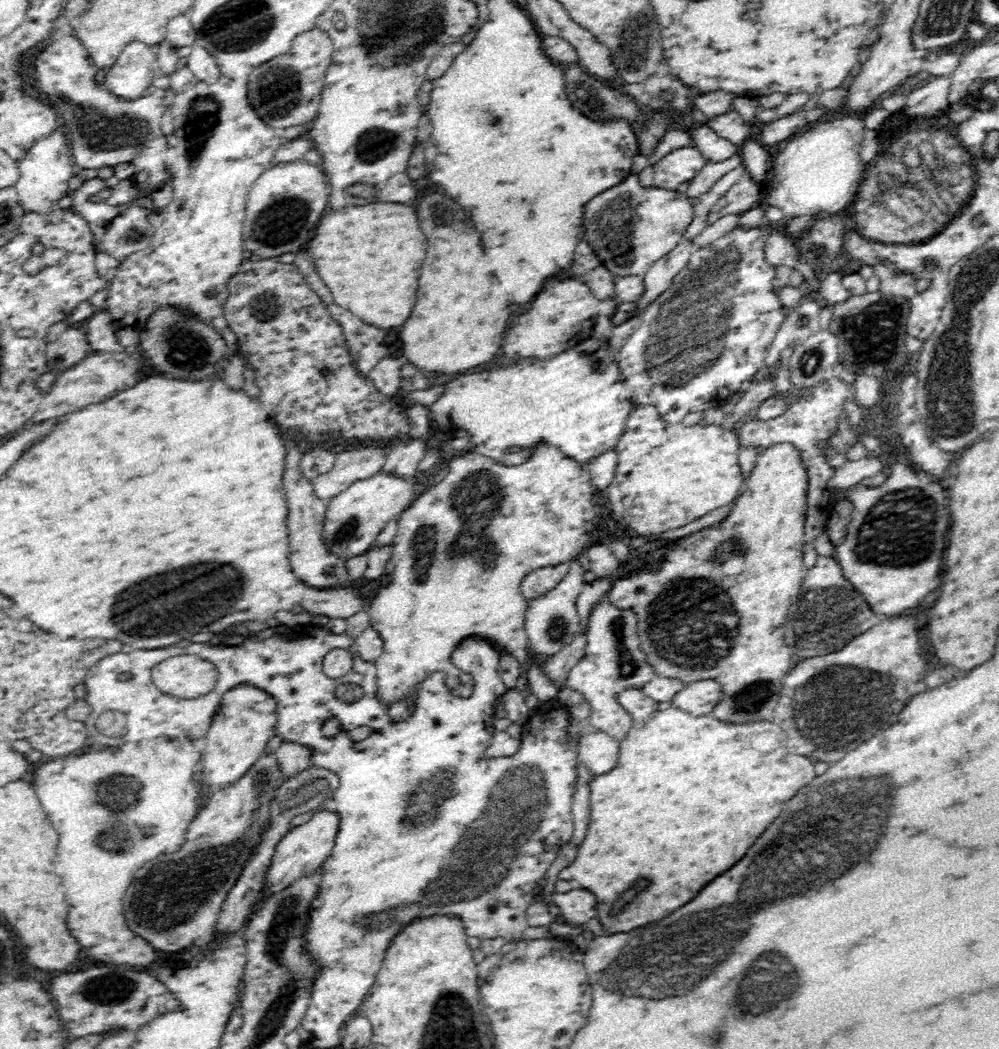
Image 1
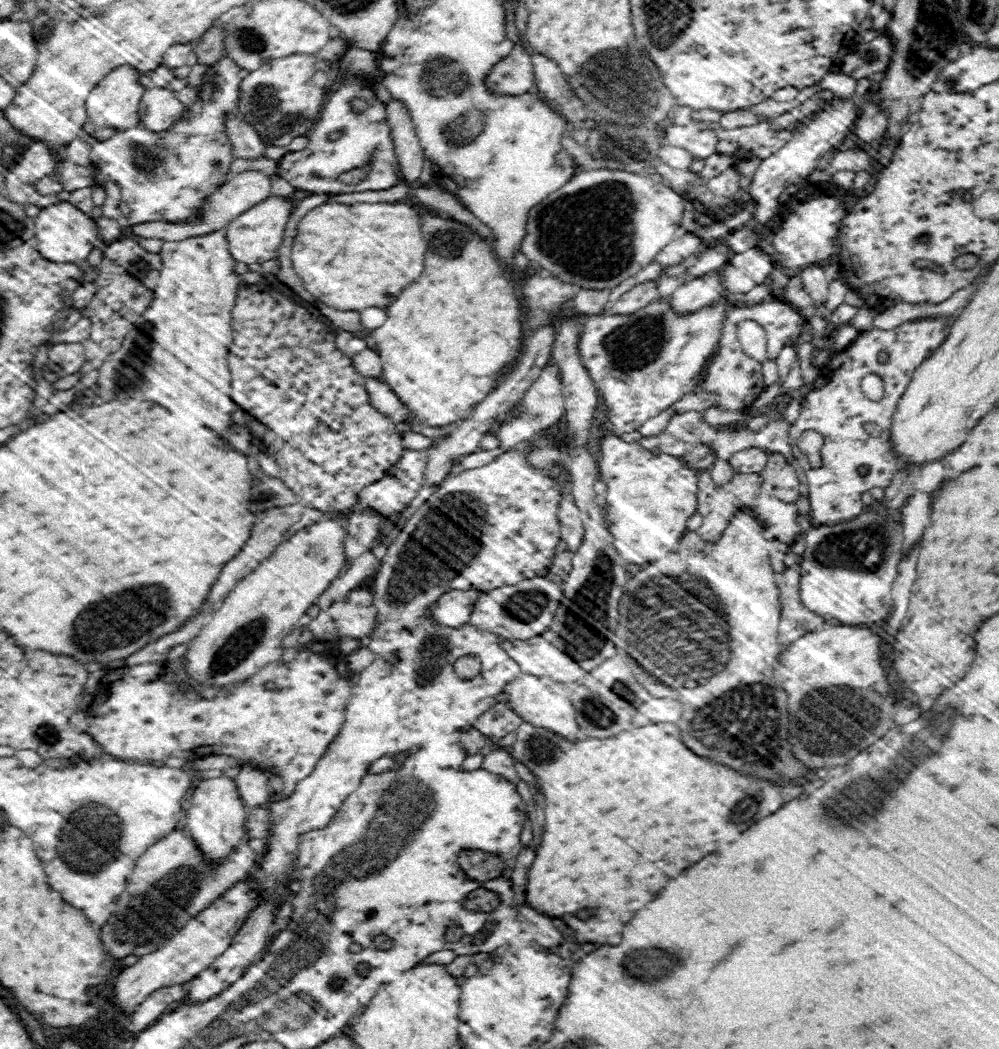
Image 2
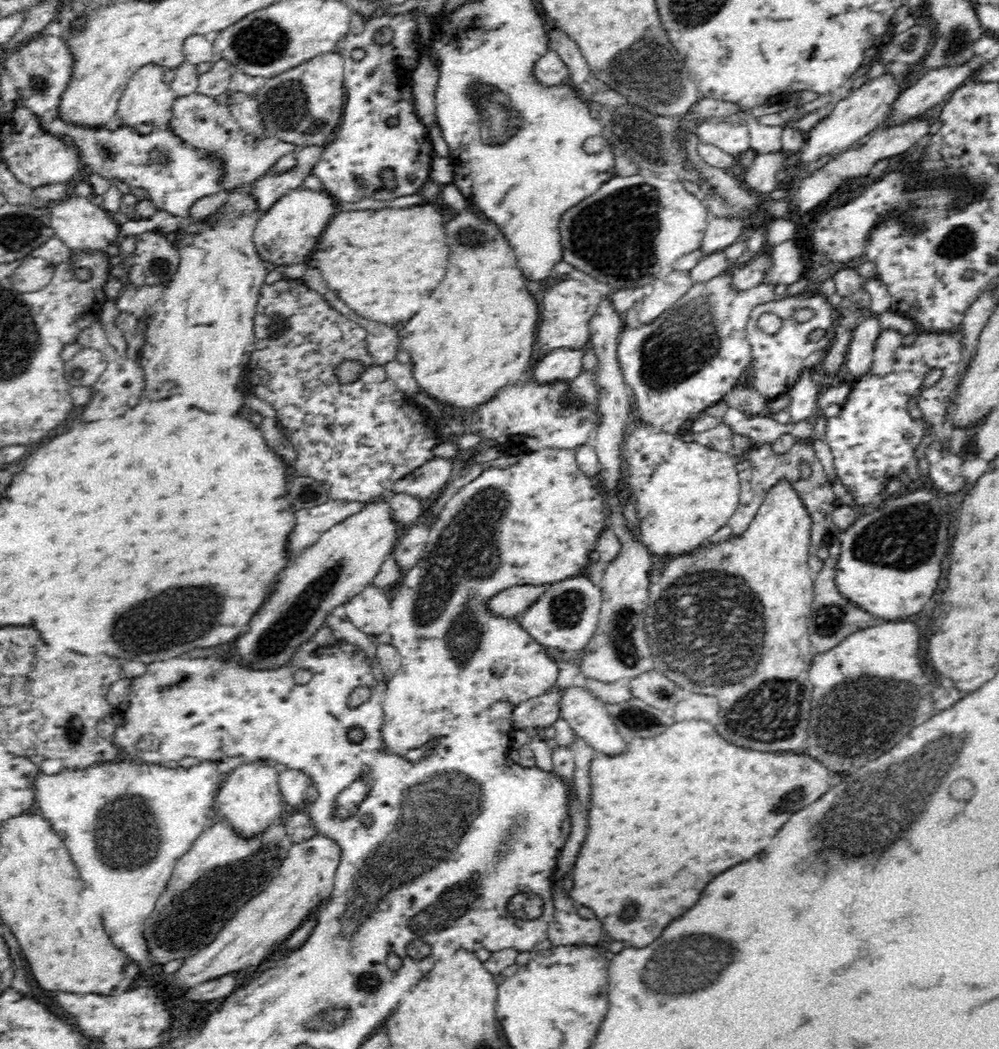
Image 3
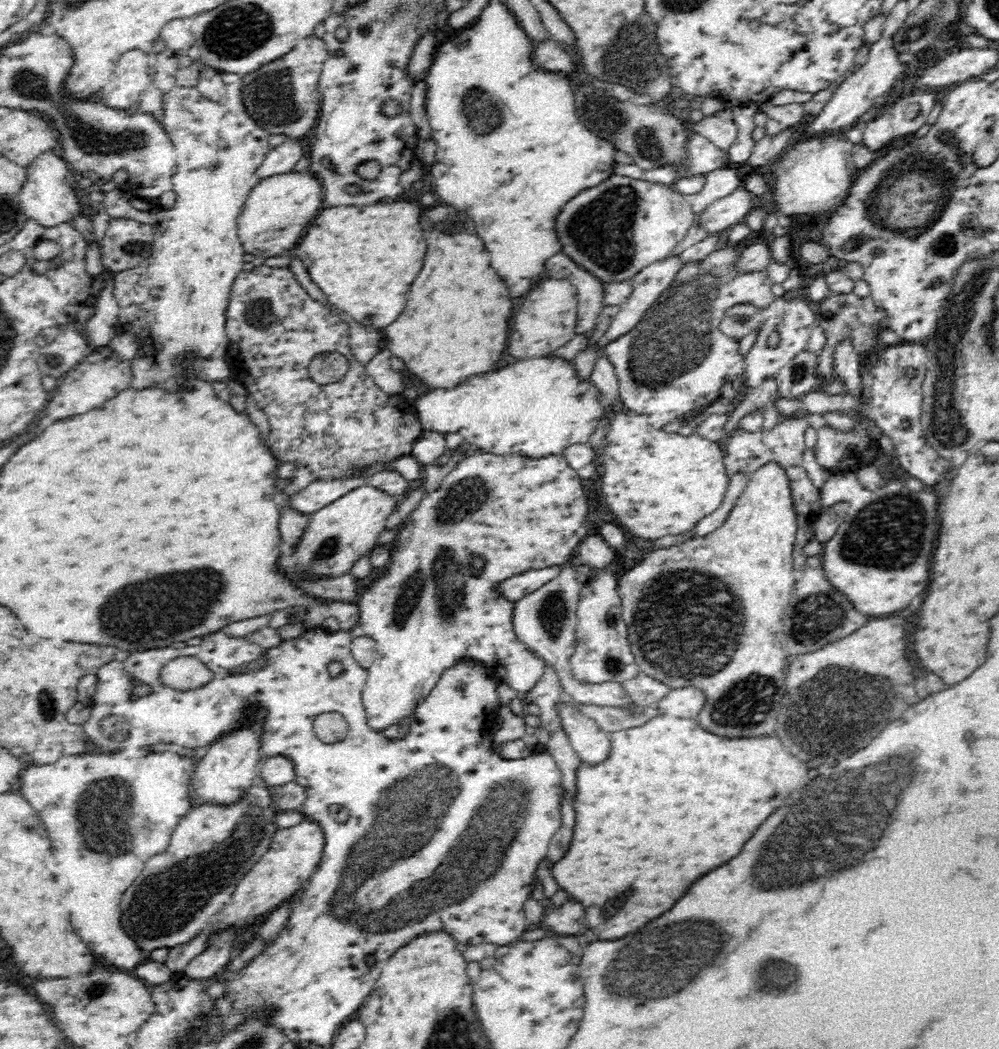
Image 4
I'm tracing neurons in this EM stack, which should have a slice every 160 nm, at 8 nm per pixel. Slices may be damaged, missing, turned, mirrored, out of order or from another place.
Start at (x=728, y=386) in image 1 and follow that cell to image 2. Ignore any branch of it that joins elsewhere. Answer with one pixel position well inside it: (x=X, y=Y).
(x=646, y=361)

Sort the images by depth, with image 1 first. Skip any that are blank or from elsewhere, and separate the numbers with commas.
1, 4, 3, 2

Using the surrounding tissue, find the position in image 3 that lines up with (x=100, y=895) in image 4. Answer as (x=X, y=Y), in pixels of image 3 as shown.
(x=130, y=903)

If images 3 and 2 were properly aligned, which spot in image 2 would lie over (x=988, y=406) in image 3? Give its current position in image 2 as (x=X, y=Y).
(x=964, y=408)

